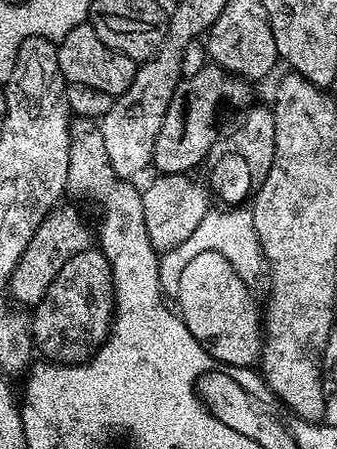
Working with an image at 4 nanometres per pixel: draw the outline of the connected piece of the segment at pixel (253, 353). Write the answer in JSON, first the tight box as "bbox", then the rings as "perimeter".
{"bbox":[180,252,260,370],"perimeter":[[[203,252],[198,258],[190,258],[180,279],[180,319],[217,362],[236,370],[251,369],[260,356],[260,312],[248,288],[249,281],[242,279],[229,260],[217,252]]]}

